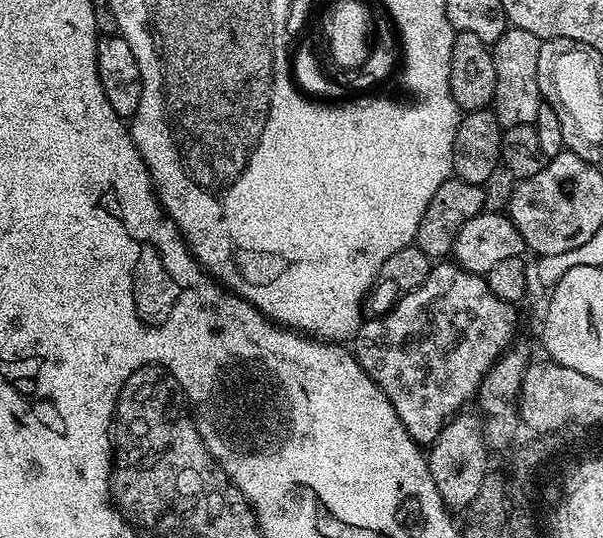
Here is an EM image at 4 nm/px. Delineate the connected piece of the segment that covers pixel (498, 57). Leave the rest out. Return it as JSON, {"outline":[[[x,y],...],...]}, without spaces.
{"outline":[[[513,26],[507,27],[506,33],[492,45],[496,62],[496,94],[492,111],[503,129],[533,124],[540,106],[544,103],[536,74],[536,58],[540,58],[541,45],[542,41],[536,34],[528,34],[528,30]]]}

